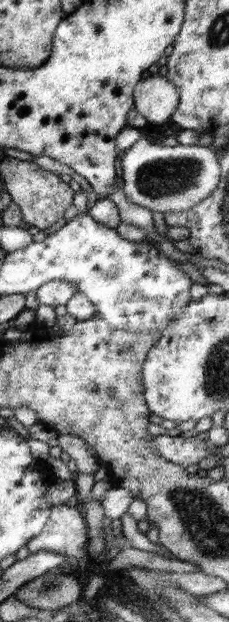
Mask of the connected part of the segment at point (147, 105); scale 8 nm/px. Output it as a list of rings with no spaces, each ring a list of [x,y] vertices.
[[[159,74],[146,77],[133,93],[133,108],[142,113],[151,125],[170,121],[179,103],[178,89]]]

